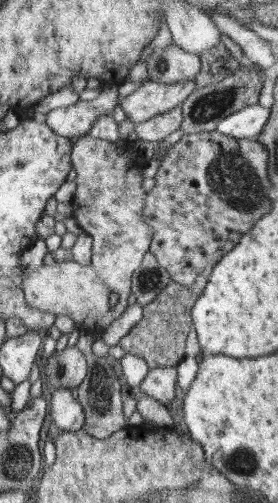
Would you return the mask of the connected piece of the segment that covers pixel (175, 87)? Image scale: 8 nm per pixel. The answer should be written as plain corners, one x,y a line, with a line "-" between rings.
148,80
120,103
127,118
134,124
179,107
197,87
196,81
163,84

